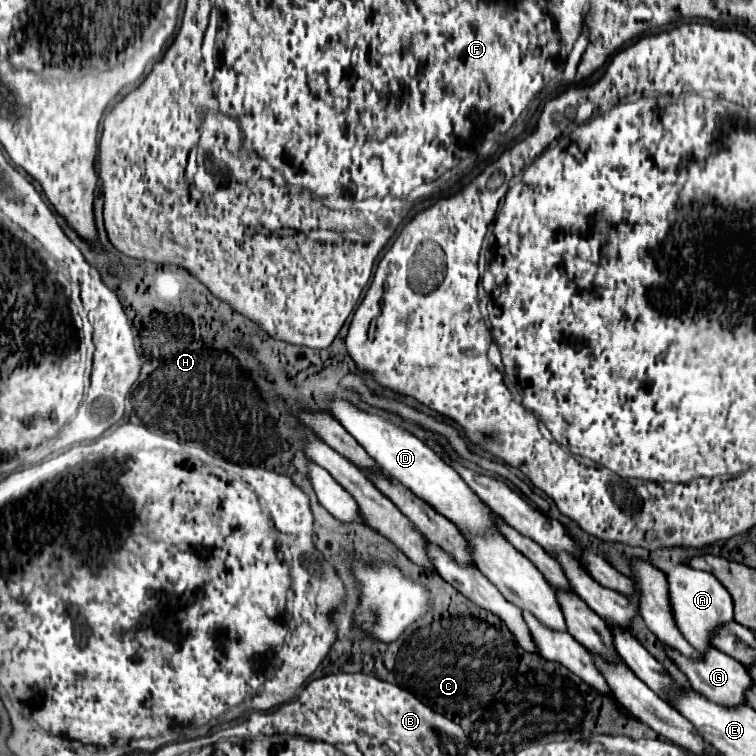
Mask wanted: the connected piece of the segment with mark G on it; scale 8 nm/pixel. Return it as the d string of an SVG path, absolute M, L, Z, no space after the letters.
M665 648L665 650L667 650L667 654L669 654L669 658L687 674L687 678L689 678L689 682L691 682L691 688L693 688L695 692L703 694L707 700L713 700L715 704L721 704L721 706L727 706L727 708L737 708L737 706L747 704L745 692L747 692L749 688L755 688L755 684L753 684L753 680L751 680L751 676L749 676L747 668L745 668L741 662L733 660L731 656L723 654L723 652L717 650L717 648L711 648L707 654L703 654L703 660L685 658L685 656L681 656L679 652L675 652L675 650L671 650L671 648Z

